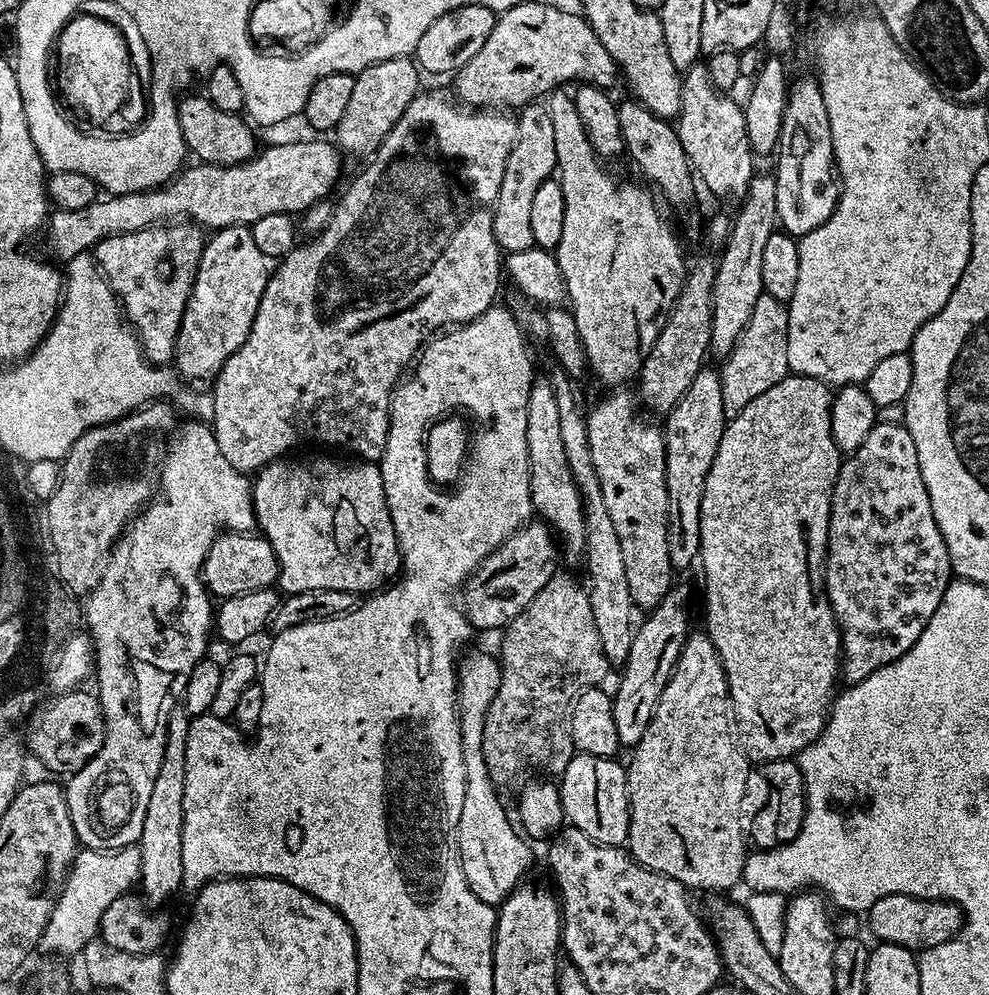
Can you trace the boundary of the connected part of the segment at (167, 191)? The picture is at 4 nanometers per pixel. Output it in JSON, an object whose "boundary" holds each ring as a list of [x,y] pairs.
{"boundary":[[[328,138],[312,139],[316,140],[296,140],[293,144],[276,144],[273,148],[268,148],[265,152],[263,149],[251,160],[244,160],[240,164],[196,162],[193,163],[193,168],[185,167],[177,172],[167,184],[159,188],[149,188],[147,192],[97,198],[94,202],[90,202],[90,206],[82,206],[82,210],[73,212],[70,210],[53,211],[50,216],[52,229],[48,232],[48,244],[52,247],[53,258],[51,259],[67,262],[73,260],[78,254],[95,249],[96,245],[107,236],[121,236],[137,232],[142,228],[160,226],[165,222],[191,222],[200,225],[205,230],[219,230],[229,228],[232,224],[251,226],[268,214],[303,214],[310,206],[327,201],[332,187],[340,180],[342,153],[339,147]]]}

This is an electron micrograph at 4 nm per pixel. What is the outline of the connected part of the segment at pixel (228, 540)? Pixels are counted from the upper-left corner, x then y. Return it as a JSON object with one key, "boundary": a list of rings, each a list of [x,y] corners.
{"boundary":[[[225,531],[216,537],[209,553],[202,558],[202,584],[216,598],[237,596],[254,590],[271,588],[279,578],[279,560],[274,546],[263,534],[254,536],[249,532]]]}

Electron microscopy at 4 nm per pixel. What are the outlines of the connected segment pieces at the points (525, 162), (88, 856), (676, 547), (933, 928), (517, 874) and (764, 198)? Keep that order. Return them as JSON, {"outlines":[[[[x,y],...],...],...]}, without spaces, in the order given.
{"outlines":[[[[543,103],[525,104],[518,112],[516,141],[512,143],[506,158],[506,170],[502,174],[502,186],[492,208],[492,233],[496,245],[505,253],[521,252],[533,247],[530,231],[530,209],[534,194],[542,182],[557,171],[558,161],[554,150],[553,113],[543,108]]],[[[139,847],[121,848],[118,852],[101,852],[95,848],[77,851],[68,876],[52,905],[48,925],[40,936],[39,947],[60,956],[83,953],[88,943],[98,936],[100,919],[106,914],[106,906],[114,898],[127,896],[137,887],[140,878]]],[[[705,366],[690,382],[690,390],[667,413],[668,425],[663,425],[666,446],[666,490],[668,491],[668,541],[673,569],[688,568],[697,563],[700,555],[700,515],[702,490],[706,474],[718,454],[726,419],[723,412],[722,382],[714,367]]],[[[886,894],[886,898],[871,901],[866,919],[877,941],[897,944],[917,954],[927,948],[942,946],[942,942],[947,940],[955,940],[964,926],[963,913],[956,904],[948,900],[923,900],[906,894]]],[[[468,652],[459,657],[456,674],[456,713],[460,723],[460,741],[462,742],[462,766],[466,768],[466,794],[462,794],[462,815],[458,818],[456,841],[462,862],[462,874],[466,874],[466,882],[482,902],[499,906],[504,899],[525,879],[528,867],[532,864],[533,845],[514,827],[514,820],[508,817],[504,804],[500,801],[498,785],[493,782],[486,766],[484,753],[484,731],[486,730],[486,714],[490,710],[490,702],[494,702],[494,694],[498,694],[500,685],[500,662],[495,655],[488,652]]],[[[753,175],[748,193],[743,200],[739,201],[737,212],[734,212],[732,229],[728,235],[728,241],[718,256],[716,265],[716,277],[714,278],[714,290],[712,291],[712,325],[710,326],[710,342],[712,343],[710,352],[714,357],[728,357],[732,348],[743,334],[744,327],[751,318],[756,308],[758,298],[764,292],[762,286],[762,254],[766,251],[766,242],[770,239],[770,234],[777,231],[778,221],[776,219],[776,177]]]]}

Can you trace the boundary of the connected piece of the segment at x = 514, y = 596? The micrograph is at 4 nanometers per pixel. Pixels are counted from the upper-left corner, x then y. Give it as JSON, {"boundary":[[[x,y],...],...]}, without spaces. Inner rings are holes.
{"boundary":[[[543,522],[521,524],[520,529],[512,535],[512,538],[503,540],[464,582],[462,611],[473,629],[497,628],[497,630],[503,630],[507,628],[510,621],[518,618],[518,614],[522,614],[522,610],[526,610],[526,606],[530,606],[530,602],[534,602],[538,590],[542,590],[542,586],[546,586],[546,582],[550,582],[550,578],[557,575],[556,556],[558,560],[558,540],[547,524]]]}

